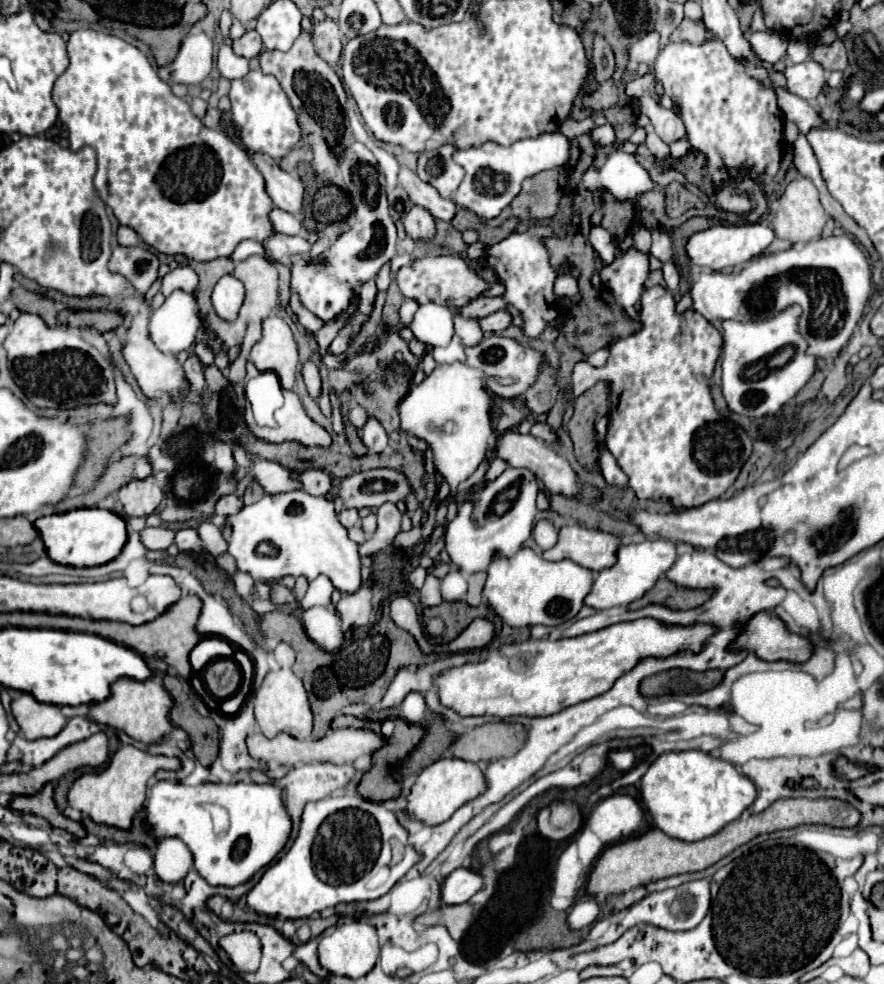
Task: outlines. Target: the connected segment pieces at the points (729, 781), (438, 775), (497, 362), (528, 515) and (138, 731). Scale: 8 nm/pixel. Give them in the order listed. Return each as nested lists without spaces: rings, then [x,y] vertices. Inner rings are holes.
[[[680,751],[680,753],[664,753],[650,765],[646,775],[642,777],[642,799],[652,815],[652,821],[658,829],[662,829],[668,837],[682,841],[700,841],[704,837],[716,835],[722,827],[736,821],[744,809],[748,809],[756,799],[754,783],[736,771],[736,767],[724,759],[716,759],[704,751]]]
[[[456,757],[438,759],[418,775],[412,787],[412,793],[408,795],[406,813],[410,817],[424,821],[426,825],[440,825],[448,821],[448,817],[452,817],[452,813],[460,809],[460,805],[466,805],[468,801],[472,801],[472,797],[478,797],[480,793],[484,793],[484,785],[486,785],[484,773],[476,763],[456,759]]]
[[[498,335],[484,337],[480,345],[466,347],[466,365],[484,371],[484,375],[490,379],[490,383],[488,383],[490,391],[502,399],[516,399],[516,397],[524,395],[526,389],[534,385],[542,363],[544,363],[544,353],[540,353],[532,347],[524,347],[518,341],[508,339],[508,337],[498,337]],[[506,377],[514,377],[516,383],[514,385],[500,385],[500,383],[492,381],[492,379],[506,379]]]
[[[508,467],[498,479],[486,483],[486,487],[478,493],[478,503],[474,505],[464,501],[458,517],[446,525],[446,551],[452,563],[460,567],[462,561],[466,561],[466,573],[472,575],[486,571],[496,553],[502,557],[514,557],[532,533],[538,511],[536,495],[538,479],[530,469]]]
[[[122,677],[112,685],[112,695],[106,701],[90,707],[90,717],[94,717],[98,723],[128,733],[136,741],[150,745],[176,729],[168,717],[170,709],[172,709],[172,697],[158,679],[136,681],[130,677]]]

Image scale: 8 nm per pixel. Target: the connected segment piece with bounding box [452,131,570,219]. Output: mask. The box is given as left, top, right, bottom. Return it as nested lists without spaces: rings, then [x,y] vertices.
[[[542,133],[540,137],[528,137],[512,143],[510,147],[496,145],[494,141],[486,141],[480,147],[456,149],[454,161],[464,167],[466,175],[460,187],[454,193],[454,203],[474,211],[482,219],[492,219],[500,215],[500,211],[512,203],[512,199],[520,193],[522,181],[546,171],[564,167],[570,159],[570,141],[560,133]]]

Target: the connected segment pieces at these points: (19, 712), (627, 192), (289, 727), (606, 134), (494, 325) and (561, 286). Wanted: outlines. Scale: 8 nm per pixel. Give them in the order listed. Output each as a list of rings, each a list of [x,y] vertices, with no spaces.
[[[22,693],[12,701],[12,715],[26,739],[54,737],[66,725],[66,717],[60,713],[60,707],[40,703],[30,693]]]
[[[616,149],[608,155],[606,163],[598,169],[598,167],[590,167],[584,175],[582,175],[582,187],[586,187],[588,191],[608,191],[614,199],[618,201],[634,201],[638,199],[642,193],[650,191],[654,187],[650,175],[646,173],[646,169],[626,151]]]
[[[278,669],[266,675],[262,687],[256,691],[254,697],[254,715],[260,731],[268,739],[276,737],[278,733],[288,733],[290,737],[296,739],[308,739],[312,733],[312,711],[308,695],[302,681],[292,673],[292,669]]]
[[[609,123],[601,126],[601,135],[590,135],[593,142],[599,146],[613,145],[617,139],[613,126]]]
[[[496,311],[496,313],[480,319],[482,331],[486,331],[486,333],[500,333],[500,331],[504,331],[510,323],[512,323],[512,315],[510,315],[508,311]]]
[[[562,273],[560,277],[556,277],[554,293],[556,293],[556,297],[574,297],[578,293],[576,279],[570,273]]]

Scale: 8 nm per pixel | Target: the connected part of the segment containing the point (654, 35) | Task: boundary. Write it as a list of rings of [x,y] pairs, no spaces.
[[[656,29],[652,33],[646,33],[646,37],[642,37],[638,43],[630,45],[630,49],[628,49],[632,65],[652,63],[656,59],[658,51],[660,51],[660,35]]]

